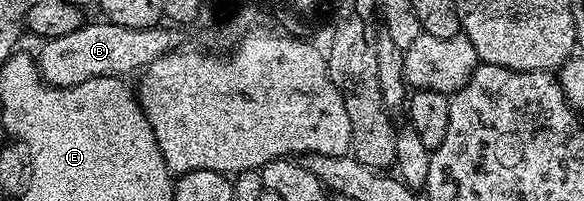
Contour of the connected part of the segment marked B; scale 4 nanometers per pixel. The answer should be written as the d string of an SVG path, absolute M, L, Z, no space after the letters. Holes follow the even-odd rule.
M98 19L97 22L80 25L71 35L50 37L44 42L39 56L41 79L46 85L75 87L96 77L120 77L125 73L136 74L145 66L155 63L165 53L178 48L179 41L172 28L152 25L146 29L132 29L114 25L111 21ZM137 69L137 70L136 70Z

